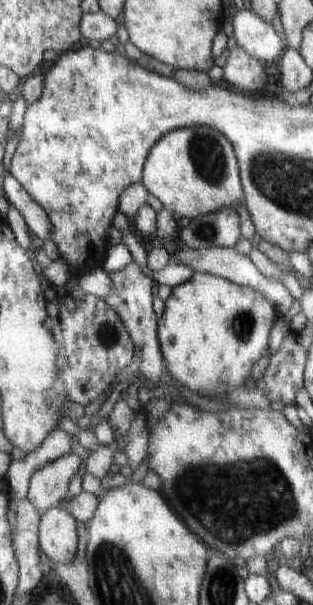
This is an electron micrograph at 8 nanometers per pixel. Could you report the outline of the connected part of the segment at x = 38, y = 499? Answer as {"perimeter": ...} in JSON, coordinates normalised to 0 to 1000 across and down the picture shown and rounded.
{"perimeter":[[[227,749],[185,757],[169,767],[144,769],[115,777],[102,787],[89,813],[89,825],[99,833],[109,833],[131,846],[195,836],[198,828],[220,821],[220,797],[233,793],[240,783],[262,783],[268,769],[272,762],[259,760],[246,750]]]}

